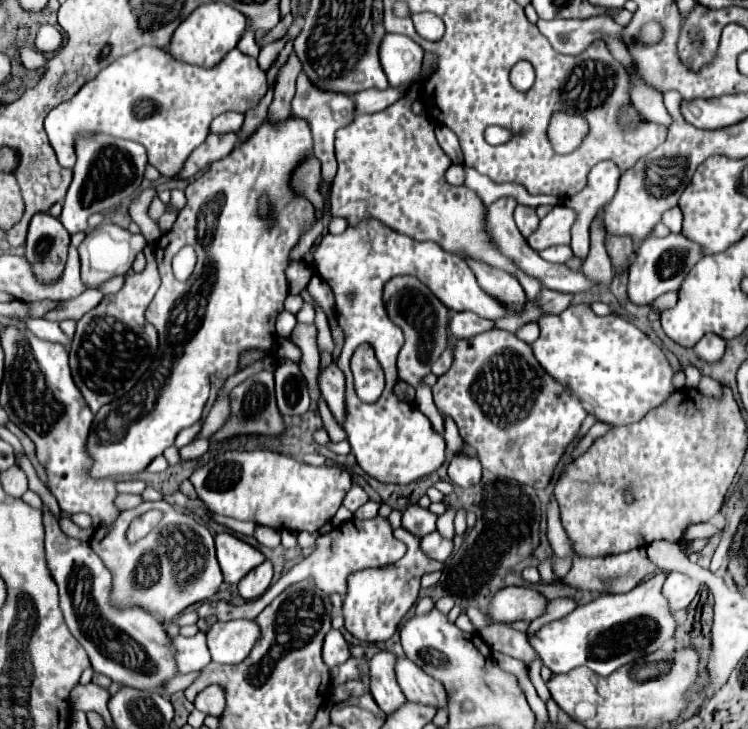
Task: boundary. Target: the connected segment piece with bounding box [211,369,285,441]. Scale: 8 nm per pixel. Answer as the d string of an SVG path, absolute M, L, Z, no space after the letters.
M263 369L251 377L247 377L243 383L239 383L231 391L231 417L229 421L211 437L211 441L221 441L233 435L249 435L249 433L261 433L261 435L277 435L285 429L283 417L279 415L277 403L275 403L275 389L273 389L273 371Z

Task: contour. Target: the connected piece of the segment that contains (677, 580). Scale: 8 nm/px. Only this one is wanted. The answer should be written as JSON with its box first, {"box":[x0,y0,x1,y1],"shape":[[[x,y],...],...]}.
{"box":[663,571,699,613],"shape":[[[671,571],[669,577],[665,579],[665,585],[663,585],[663,597],[667,599],[671,613],[689,607],[689,603],[693,601],[697,591],[699,591],[697,583],[679,571]]]}

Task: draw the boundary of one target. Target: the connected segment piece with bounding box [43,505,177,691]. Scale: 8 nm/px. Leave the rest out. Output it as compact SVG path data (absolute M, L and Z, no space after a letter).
M43 505L43 525L45 525L45 559L53 581L59 587L61 611L71 635L83 645L91 659L91 667L97 673L111 677L115 683L159 691L169 679L177 675L175 649L171 637L167 635L163 623L151 613L131 607L117 609L109 601L111 573L105 563L91 551L85 541L67 537L59 525L57 517Z

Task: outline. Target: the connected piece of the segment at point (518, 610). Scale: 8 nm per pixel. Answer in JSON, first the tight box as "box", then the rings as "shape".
{"box":[487,587,547,623],"shape":[[[505,587],[491,601],[487,615],[497,623],[533,621],[547,609],[547,599],[529,587]]]}

